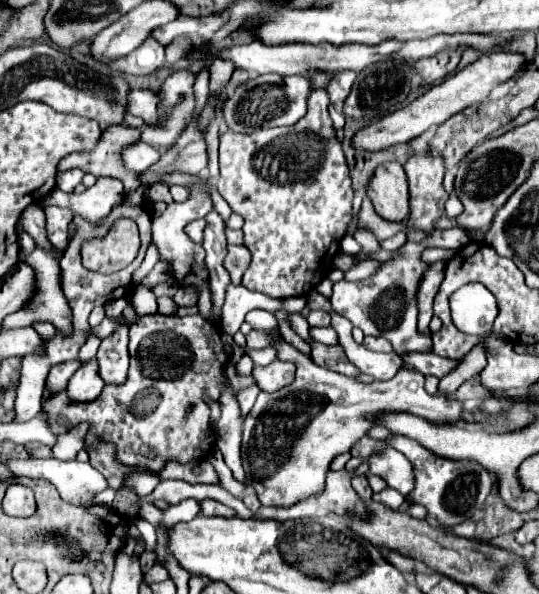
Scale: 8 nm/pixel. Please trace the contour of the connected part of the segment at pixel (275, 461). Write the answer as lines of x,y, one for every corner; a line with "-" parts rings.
280,342
276,350
277,359
292,362
298,368
296,380
278,392
258,394
254,408
244,418
240,448
246,482
252,484
262,506
288,508
322,492
330,462
368,434
380,414
404,412
436,426
472,422
472,414
460,400
450,400
440,392
428,394
424,390
424,376
418,370
400,370
392,380
364,384
316,366
286,342

